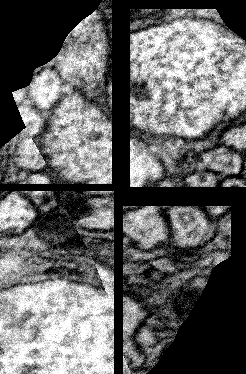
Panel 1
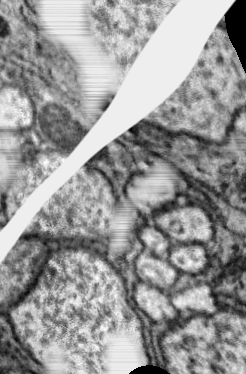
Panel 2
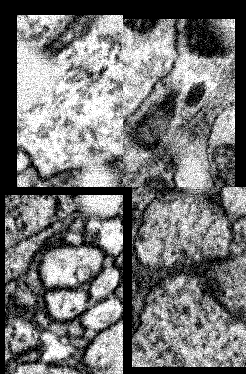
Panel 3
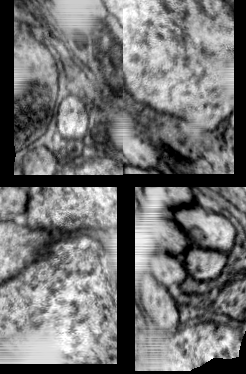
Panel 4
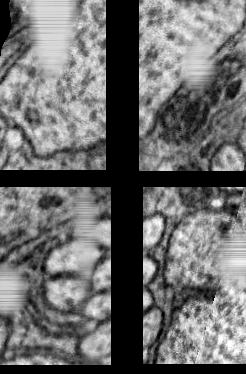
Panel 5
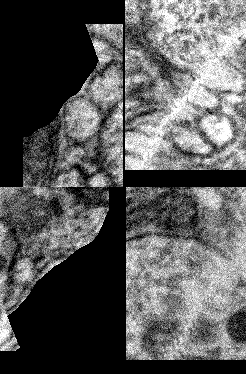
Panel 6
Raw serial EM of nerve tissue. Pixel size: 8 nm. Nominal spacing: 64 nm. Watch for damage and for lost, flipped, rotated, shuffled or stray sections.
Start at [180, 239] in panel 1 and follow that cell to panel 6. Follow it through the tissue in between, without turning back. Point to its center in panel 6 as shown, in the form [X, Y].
[189, 138]

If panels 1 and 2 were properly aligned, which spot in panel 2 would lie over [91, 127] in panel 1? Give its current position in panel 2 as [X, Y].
[58, 216]

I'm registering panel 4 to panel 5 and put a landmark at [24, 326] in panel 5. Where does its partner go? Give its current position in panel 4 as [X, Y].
[224, 296]

